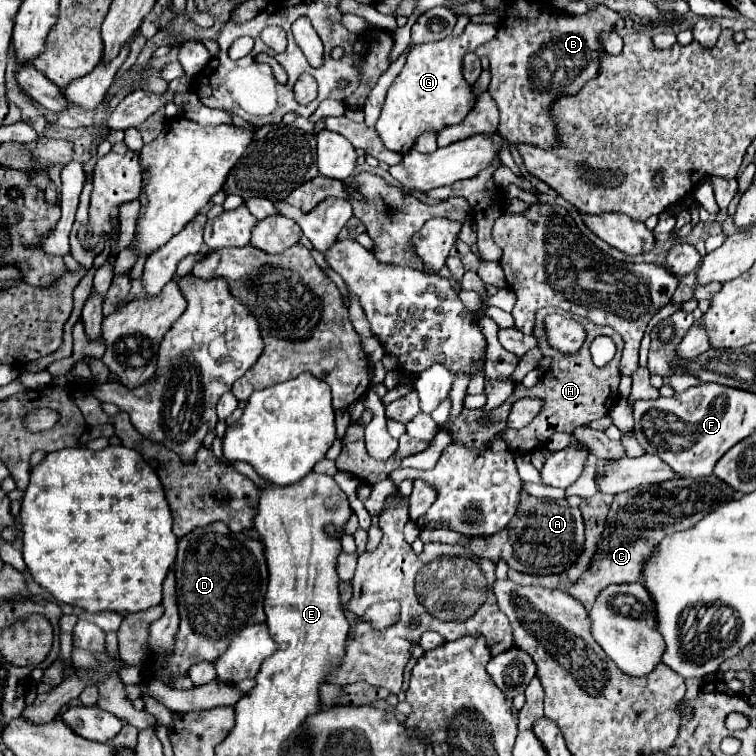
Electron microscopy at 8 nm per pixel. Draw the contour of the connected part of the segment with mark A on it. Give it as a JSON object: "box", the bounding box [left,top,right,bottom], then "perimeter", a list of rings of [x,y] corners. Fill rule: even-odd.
{"box":[477,494,585,576],"perimeter":[[[523,494],[517,516],[509,522],[509,526],[495,536],[483,536],[483,540],[485,548],[477,556],[489,558],[495,564],[501,558],[509,568],[523,574],[549,576],[569,570],[569,566],[573,566],[573,562],[581,556],[585,544],[585,526],[579,508],[569,506],[565,498],[539,500]]]}

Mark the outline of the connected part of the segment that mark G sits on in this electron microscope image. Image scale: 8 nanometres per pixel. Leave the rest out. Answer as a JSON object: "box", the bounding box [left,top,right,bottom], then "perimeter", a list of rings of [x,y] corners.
{"box":[375,22,497,154],"perimeter":[[[469,22],[463,34],[457,38],[411,46],[403,70],[397,74],[397,78],[387,90],[387,98],[375,126],[385,148],[397,154],[405,154],[415,146],[421,134],[441,132],[445,126],[453,126],[467,118],[469,110],[475,106],[477,96],[473,92],[473,86],[463,76],[463,56],[493,40],[495,34],[497,26],[493,24]]]}

